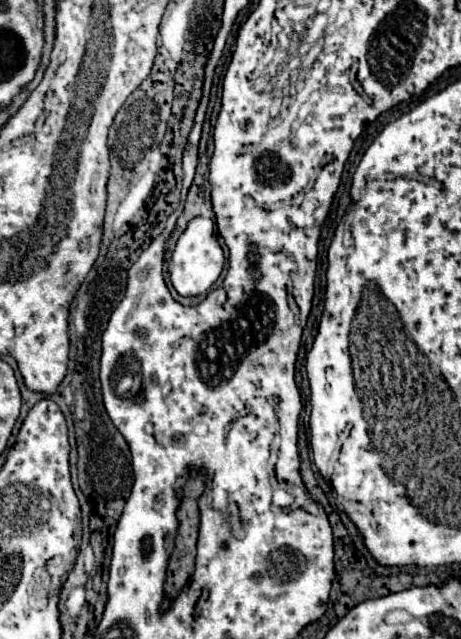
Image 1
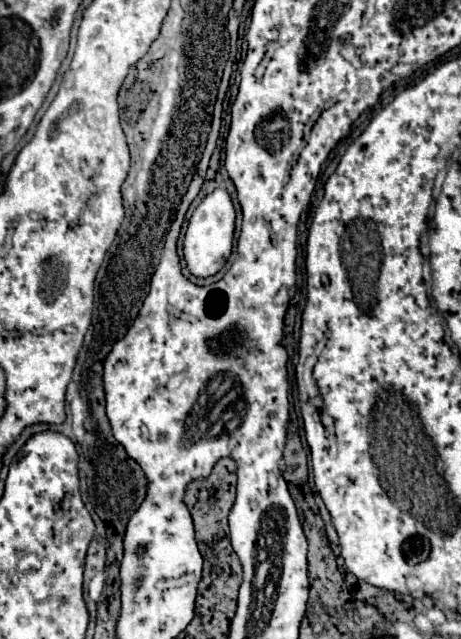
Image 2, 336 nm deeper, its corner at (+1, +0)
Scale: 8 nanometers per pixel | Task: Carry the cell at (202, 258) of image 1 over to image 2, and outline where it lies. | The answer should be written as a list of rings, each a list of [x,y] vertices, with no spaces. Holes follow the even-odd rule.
[[[216,189],[214,193],[206,195],[202,203],[196,207],[184,235],[184,261],[194,277],[216,275],[226,265],[232,253],[234,221],[236,221],[236,213],[226,189]]]

